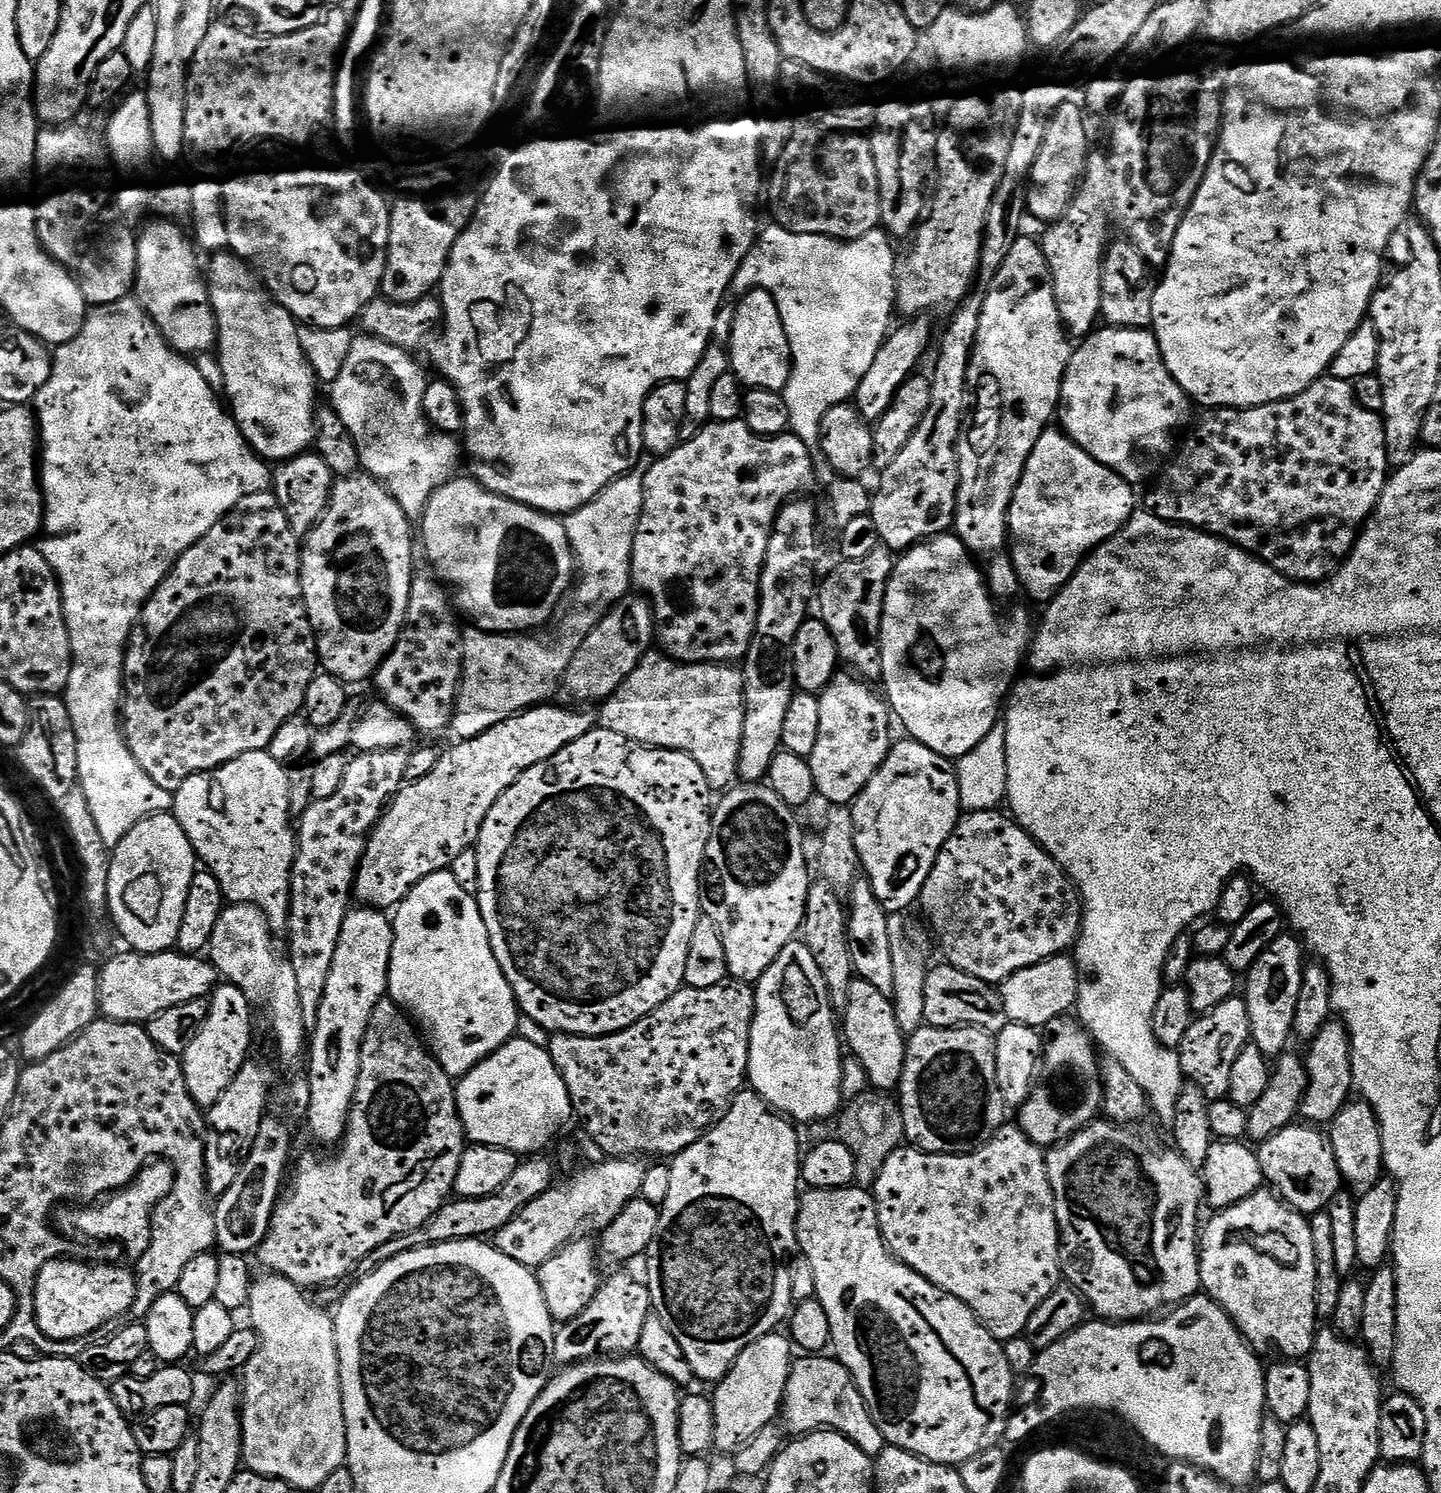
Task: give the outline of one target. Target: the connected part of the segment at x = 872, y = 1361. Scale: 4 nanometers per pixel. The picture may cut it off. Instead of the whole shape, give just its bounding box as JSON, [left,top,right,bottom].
[796,1186,1014,1466]

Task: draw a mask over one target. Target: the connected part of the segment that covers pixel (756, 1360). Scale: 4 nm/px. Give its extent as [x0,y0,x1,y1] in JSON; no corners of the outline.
[710,1331,794,1453]

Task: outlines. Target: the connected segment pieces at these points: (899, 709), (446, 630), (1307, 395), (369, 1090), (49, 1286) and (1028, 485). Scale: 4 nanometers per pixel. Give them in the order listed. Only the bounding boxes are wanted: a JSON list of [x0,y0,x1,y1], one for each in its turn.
[[880,534,1034,762],[374,575,465,734],[1142,374,1390,585],[258,998,466,1290],[35,1262,138,1341],[1008,426,1138,602]]

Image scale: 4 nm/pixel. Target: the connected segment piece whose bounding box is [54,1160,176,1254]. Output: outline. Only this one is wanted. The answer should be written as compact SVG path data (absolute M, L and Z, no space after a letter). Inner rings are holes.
M155 1160L140 1169L139 1175L132 1180L127 1188L113 1193L101 1204L91 1204L81 1208L62 1208L54 1218L55 1227L63 1237L75 1233L90 1240L110 1240L120 1242L126 1247L127 1253L134 1246L151 1247L152 1243L152 1214L156 1205L165 1200L173 1191L176 1184L176 1172L168 1161Z

